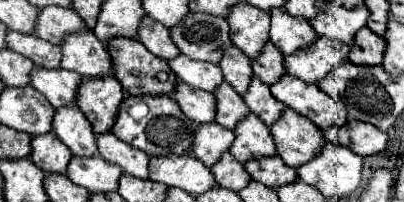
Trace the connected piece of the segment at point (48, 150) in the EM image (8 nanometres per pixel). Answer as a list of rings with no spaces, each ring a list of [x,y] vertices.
[[[47,133],[41,137],[31,139],[31,161],[41,167],[47,175],[49,173],[67,173],[67,165],[71,161],[71,151],[67,145],[59,141],[55,133]]]

